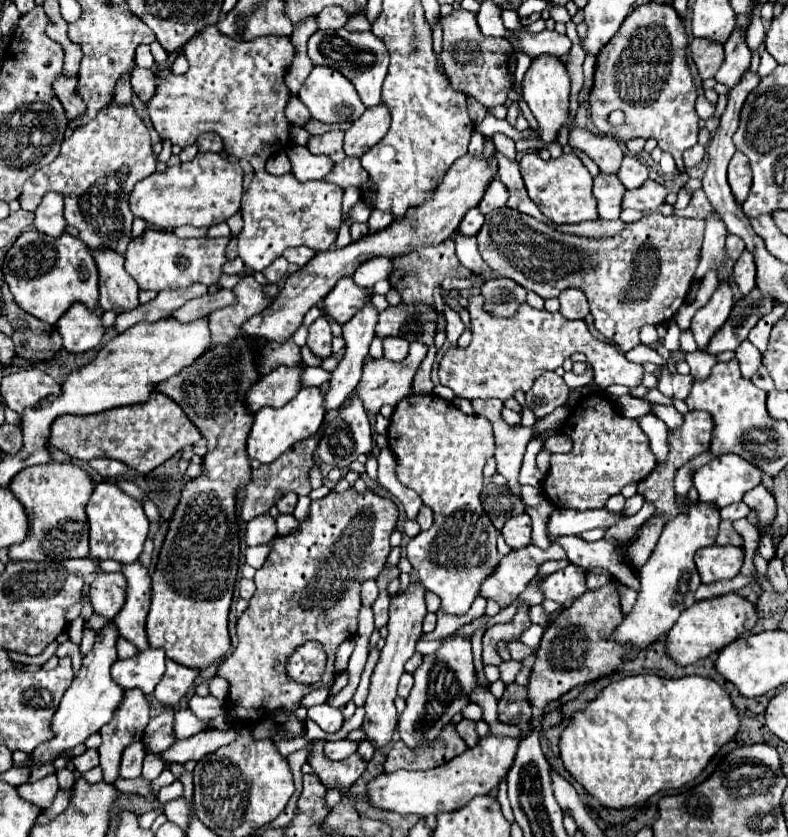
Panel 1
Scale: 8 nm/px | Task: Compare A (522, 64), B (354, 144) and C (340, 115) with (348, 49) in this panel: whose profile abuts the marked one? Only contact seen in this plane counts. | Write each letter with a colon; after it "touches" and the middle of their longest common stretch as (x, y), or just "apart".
A: apart
B: touches (374, 106)
C: touches (346, 79)

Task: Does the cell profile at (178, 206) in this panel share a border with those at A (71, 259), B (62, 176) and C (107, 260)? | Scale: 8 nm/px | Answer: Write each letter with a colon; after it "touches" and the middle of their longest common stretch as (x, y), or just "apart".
A: apart
B: touches (132, 189)
C: apart

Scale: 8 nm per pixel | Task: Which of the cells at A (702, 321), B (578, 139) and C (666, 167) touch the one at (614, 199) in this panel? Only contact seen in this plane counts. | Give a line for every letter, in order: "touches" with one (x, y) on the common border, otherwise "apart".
A: apart
B: touches (608, 173)
C: apart

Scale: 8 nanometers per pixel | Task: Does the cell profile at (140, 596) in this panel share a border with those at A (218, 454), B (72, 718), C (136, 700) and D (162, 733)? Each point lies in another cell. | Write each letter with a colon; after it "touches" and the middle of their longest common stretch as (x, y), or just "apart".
A: touches (148, 612)
B: touches (117, 627)
C: apart
D: apart

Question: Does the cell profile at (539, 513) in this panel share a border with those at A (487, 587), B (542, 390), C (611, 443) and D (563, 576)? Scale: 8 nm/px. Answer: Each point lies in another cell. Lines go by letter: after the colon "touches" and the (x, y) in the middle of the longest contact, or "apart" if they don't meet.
A: touches (540, 547)
B: apart
C: touches (550, 500)
D: apart

